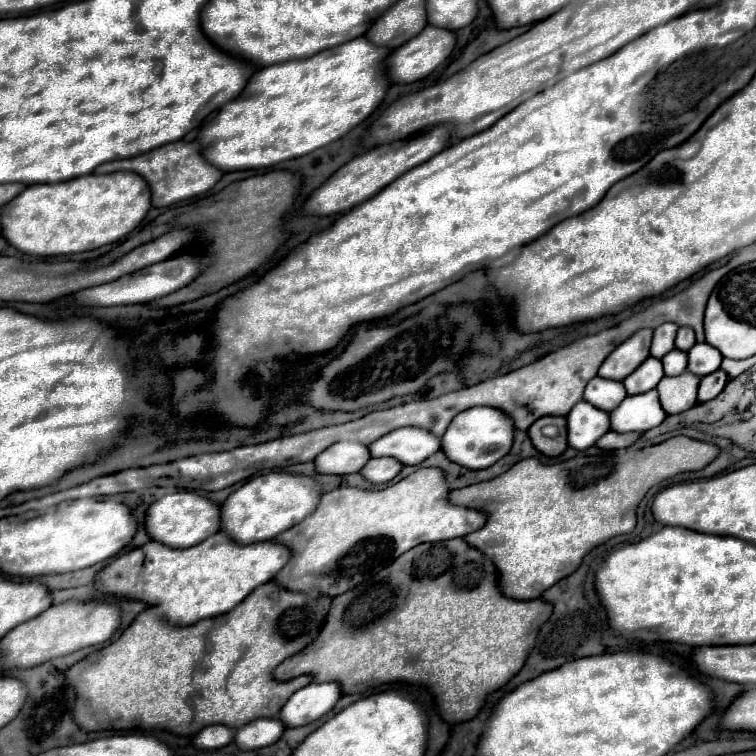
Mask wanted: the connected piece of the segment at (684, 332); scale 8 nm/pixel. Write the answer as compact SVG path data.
M679 328L677 340L675 340L675 348L687 352L693 344L695 344L695 334L693 334L693 330L691 330L691 328Z

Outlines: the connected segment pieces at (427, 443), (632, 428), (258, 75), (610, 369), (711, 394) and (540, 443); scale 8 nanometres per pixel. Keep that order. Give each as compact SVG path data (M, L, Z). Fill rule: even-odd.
M397 428L369 444L371 458L395 458L403 466L421 464L441 448L441 440L423 428Z
M655 390L627 396L611 414L611 430L613 432L647 432L659 426L665 420L665 412L659 404L659 396Z
M361 36L305 60L291 60L287 64L275 64L257 70L251 74L241 94L235 100L223 104L217 116L201 126L195 138L201 156L221 172L235 172L271 168L279 162L293 160L327 146L363 122L383 100L389 82L381 70L381 62L389 52L389 48L379 48Z
M645 328L635 332L629 340L625 340L599 368L601 378L609 380L625 380L635 368L639 368L647 358L649 358L649 348L651 348L651 338L653 330Z
M717 370L713 374L709 374L707 378L701 378L701 384L699 384L699 402L709 402L711 398L715 398L727 384L727 374L723 370Z
M543 416L543 418L539 418L539 420L527 430L527 434L529 434L533 446L535 446L541 454L555 458L555 456L563 454L565 448L567 448L567 428L565 428L565 424L567 424L567 422L565 422L565 418L561 418L561 416ZM547 424L557 426L559 432L557 432L555 438L547 438L547 436L541 434L541 428L547 426Z

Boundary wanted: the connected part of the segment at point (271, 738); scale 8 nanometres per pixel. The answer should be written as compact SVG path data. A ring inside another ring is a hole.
M259 718L259 720L253 720L253 722L245 724L243 728L239 728L235 732L233 742L241 750L257 750L257 748L265 748L265 746L277 742L281 738L283 730L285 730L285 726L281 724L281 720Z

